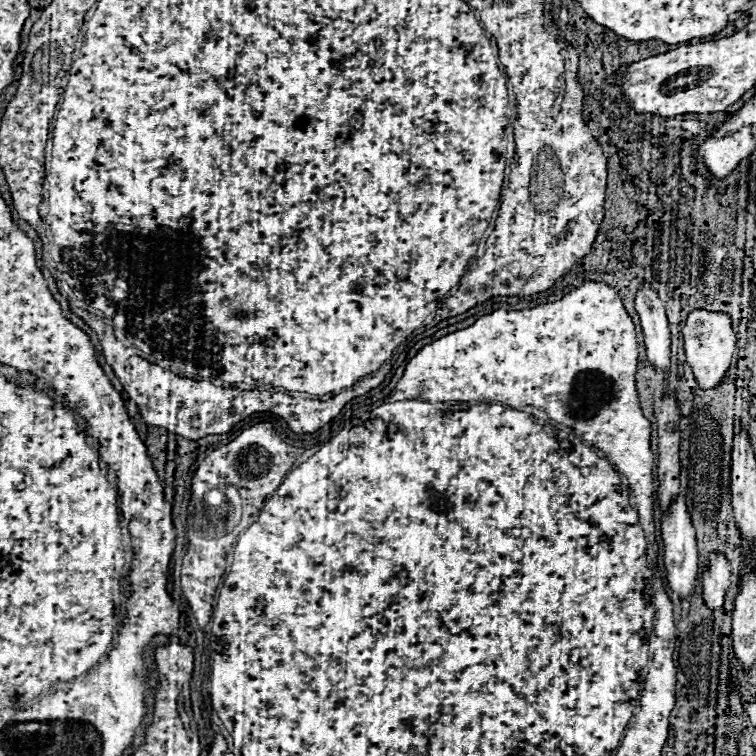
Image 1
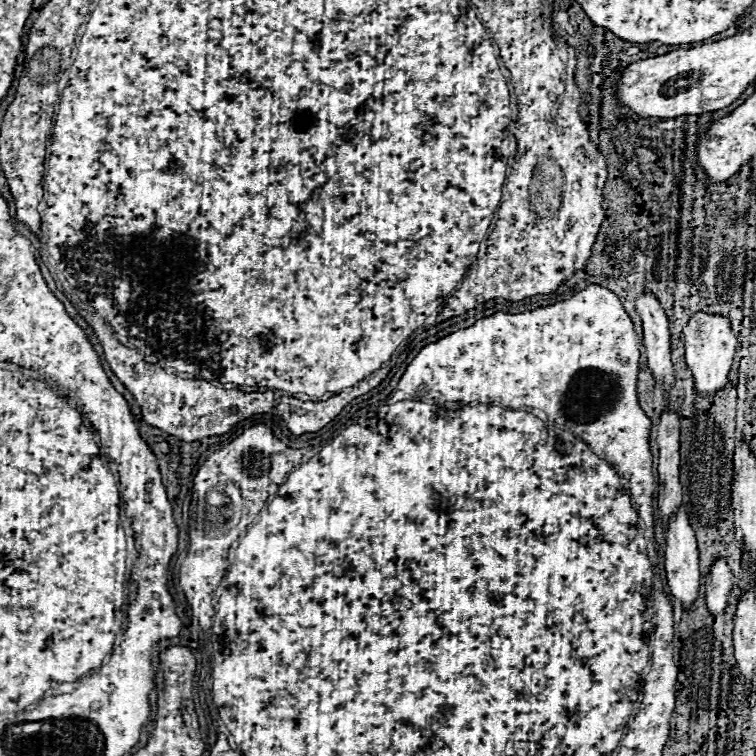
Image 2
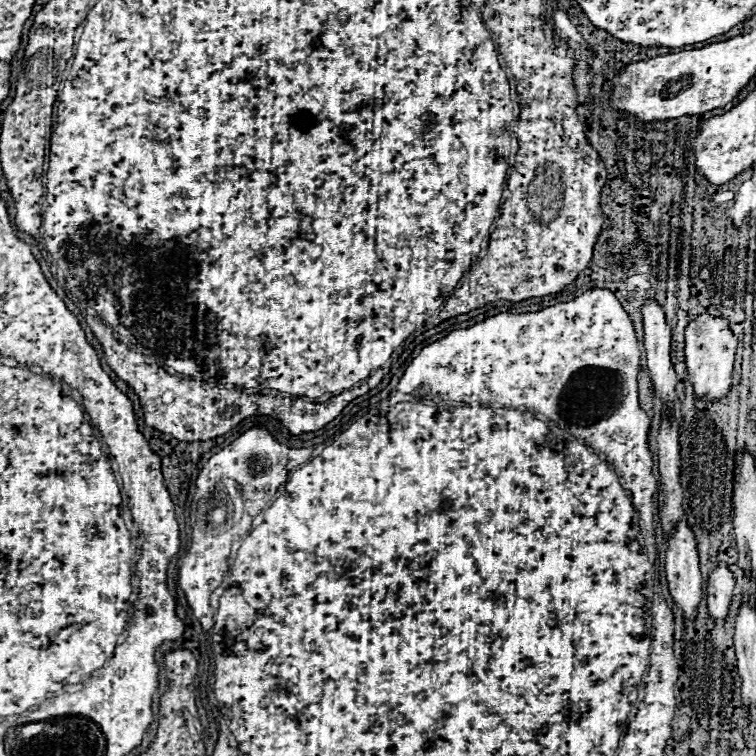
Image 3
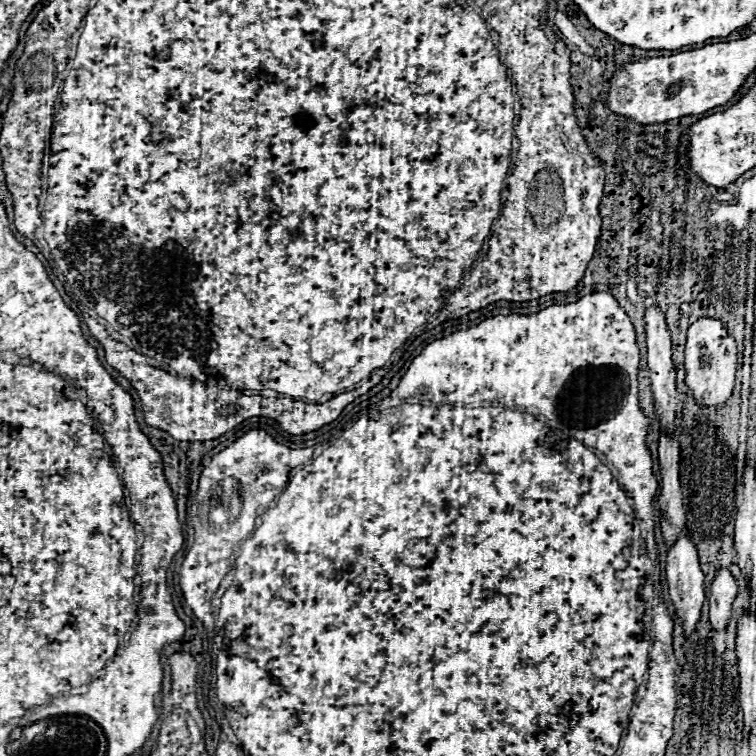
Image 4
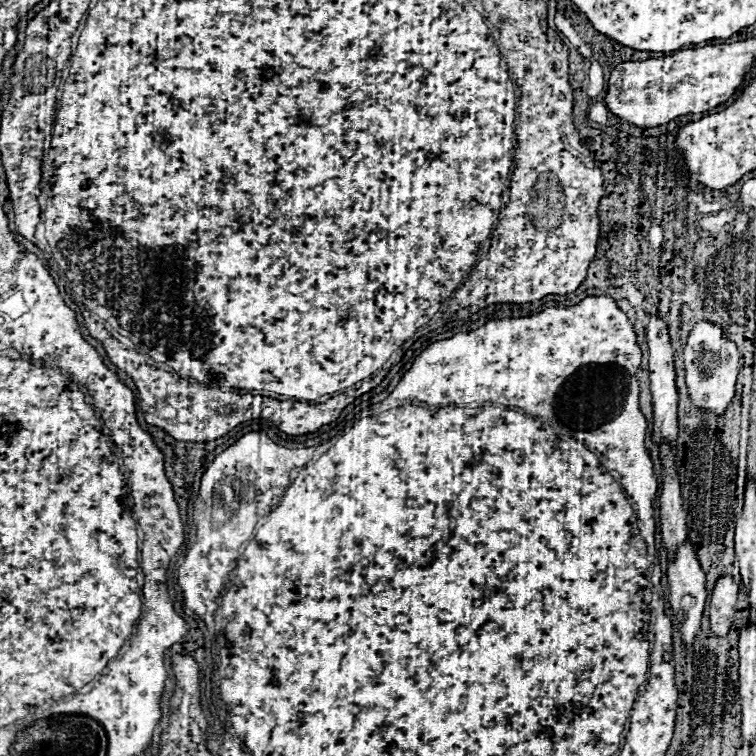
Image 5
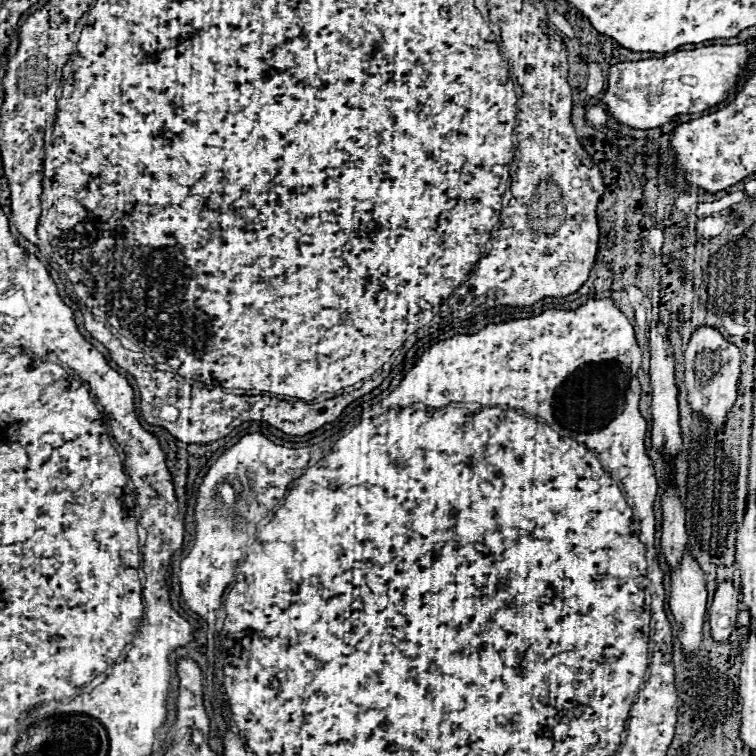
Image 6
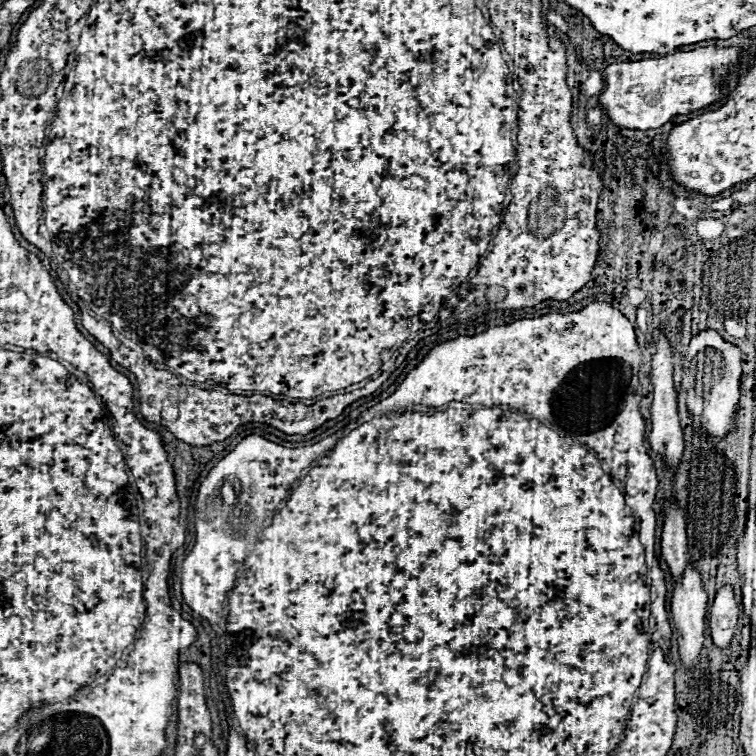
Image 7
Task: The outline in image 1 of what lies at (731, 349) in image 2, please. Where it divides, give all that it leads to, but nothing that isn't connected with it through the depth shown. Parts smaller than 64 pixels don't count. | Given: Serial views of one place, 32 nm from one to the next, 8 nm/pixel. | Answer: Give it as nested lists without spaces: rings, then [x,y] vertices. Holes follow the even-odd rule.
[[[708,310],[690,312],[686,326],[682,328],[682,338],[684,338],[684,348],[686,348],[686,362],[696,376],[698,388],[712,390],[720,386],[736,350],[736,334],[732,330],[728,314],[708,312]]]

